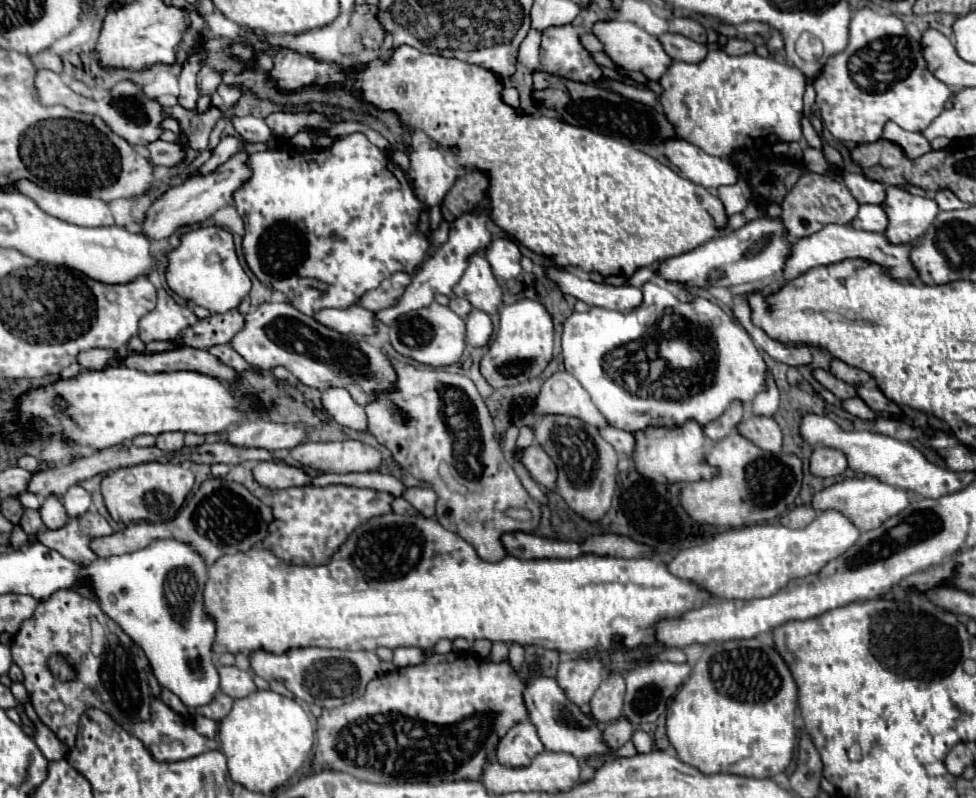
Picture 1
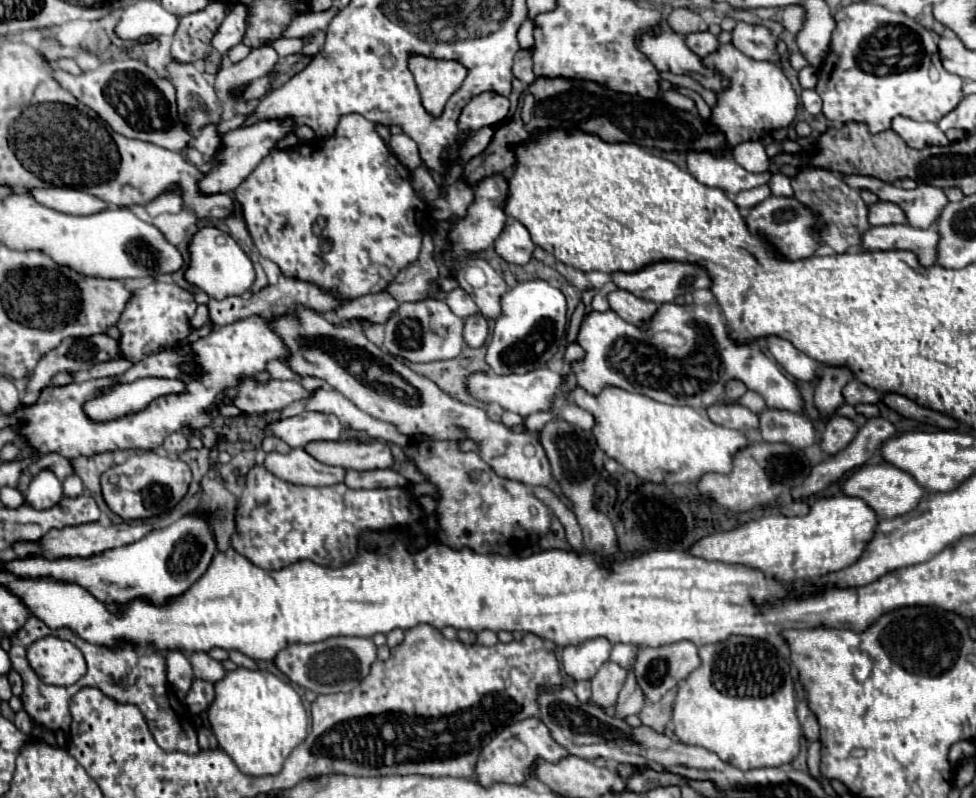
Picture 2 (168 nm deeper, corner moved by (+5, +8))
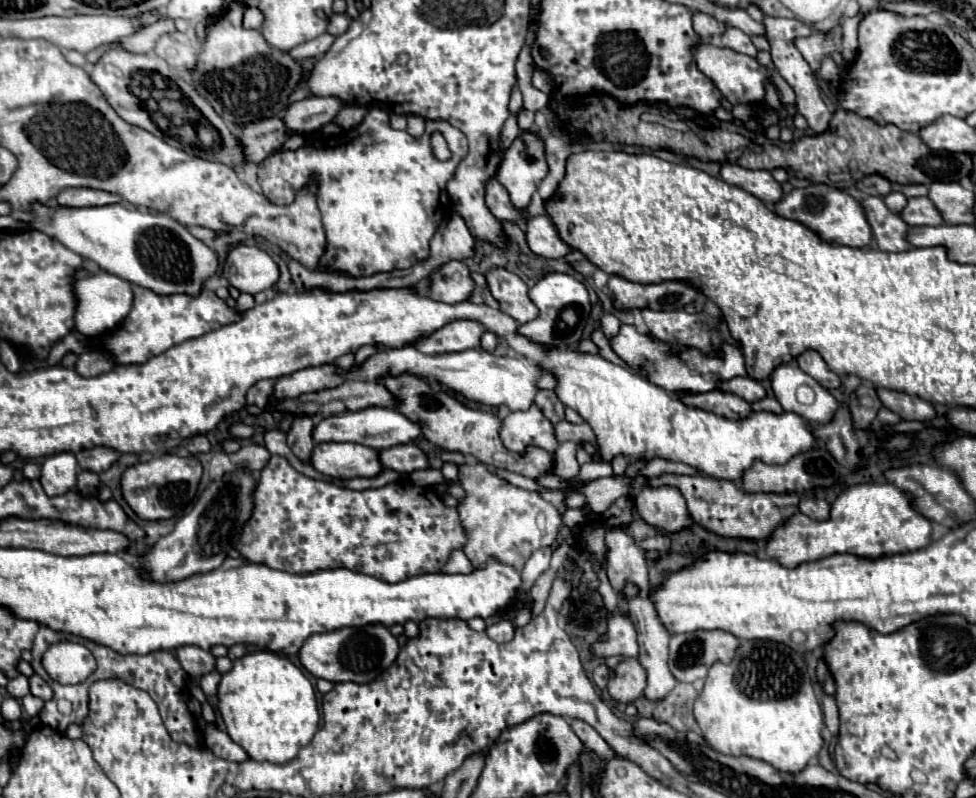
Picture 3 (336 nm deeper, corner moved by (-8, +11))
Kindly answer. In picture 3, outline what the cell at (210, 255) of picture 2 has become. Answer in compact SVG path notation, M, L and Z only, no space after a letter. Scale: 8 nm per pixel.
M239 245L227 255L223 275L241 293L259 293L271 289L279 279L279 267L259 247Z

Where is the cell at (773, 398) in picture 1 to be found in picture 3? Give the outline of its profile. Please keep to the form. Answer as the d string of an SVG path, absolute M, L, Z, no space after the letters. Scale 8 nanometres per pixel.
M733 377L731 381L721 381L721 383L723 383L723 389L739 389L739 397L745 399L747 403L753 403L765 397L765 389L761 387L761 383L751 377Z

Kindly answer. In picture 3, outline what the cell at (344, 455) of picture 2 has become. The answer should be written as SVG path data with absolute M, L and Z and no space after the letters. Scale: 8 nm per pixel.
M415 443L395 445L391 449L381 451L381 463L383 463L383 467L393 469L397 473L413 473L417 469L429 467L427 455Z

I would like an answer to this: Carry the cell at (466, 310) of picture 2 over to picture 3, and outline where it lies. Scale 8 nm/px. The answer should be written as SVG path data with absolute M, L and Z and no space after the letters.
M475 287L473 295L471 295L471 301L473 301L473 303L485 303L485 305L489 305L489 307L499 307L499 303L497 303L497 299L491 295L491 291L489 291L489 289L483 289L483 287Z

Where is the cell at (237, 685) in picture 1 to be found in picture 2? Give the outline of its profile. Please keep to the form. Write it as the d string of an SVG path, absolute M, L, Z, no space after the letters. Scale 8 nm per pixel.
M194 652L190 656L190 662L194 666L194 676L196 678L202 678L202 680L208 680L208 682L216 684L226 676L226 670L224 670L222 662L210 658L206 652Z

